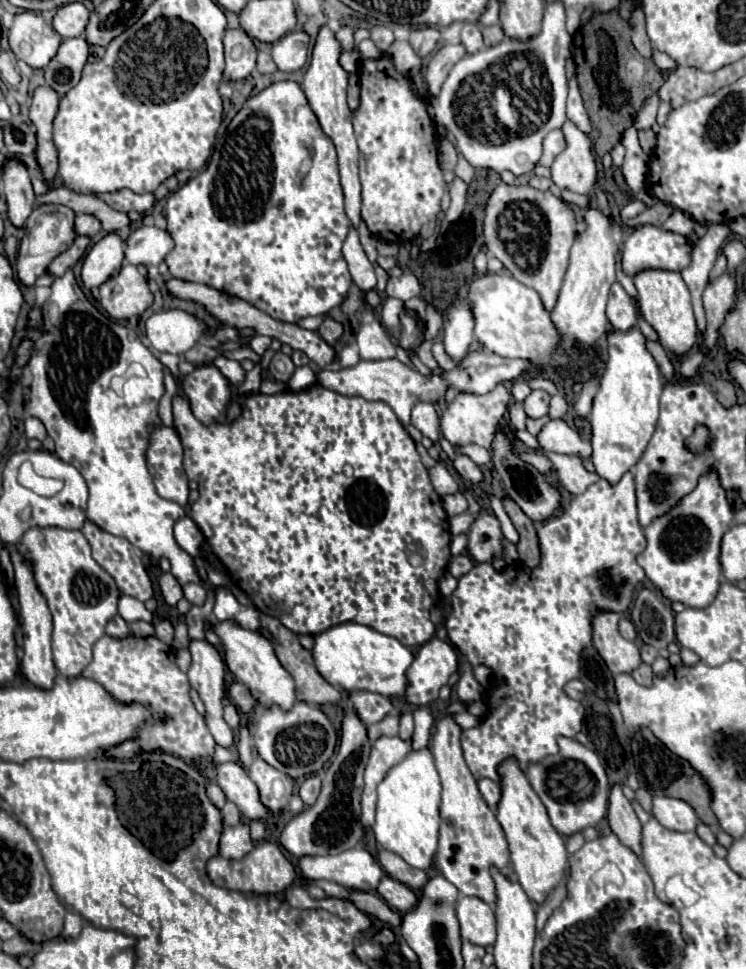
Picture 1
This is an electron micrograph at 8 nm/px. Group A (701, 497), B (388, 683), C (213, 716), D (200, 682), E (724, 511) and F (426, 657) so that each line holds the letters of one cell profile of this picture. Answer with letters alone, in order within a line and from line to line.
A E
B
C D
F

